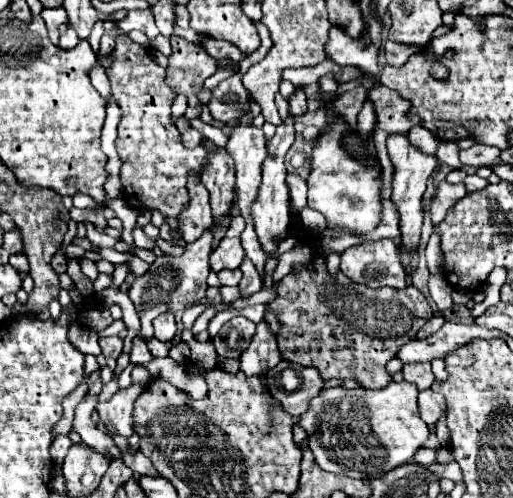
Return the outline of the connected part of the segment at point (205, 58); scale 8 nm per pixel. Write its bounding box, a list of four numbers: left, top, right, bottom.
[167,35,217,107]

